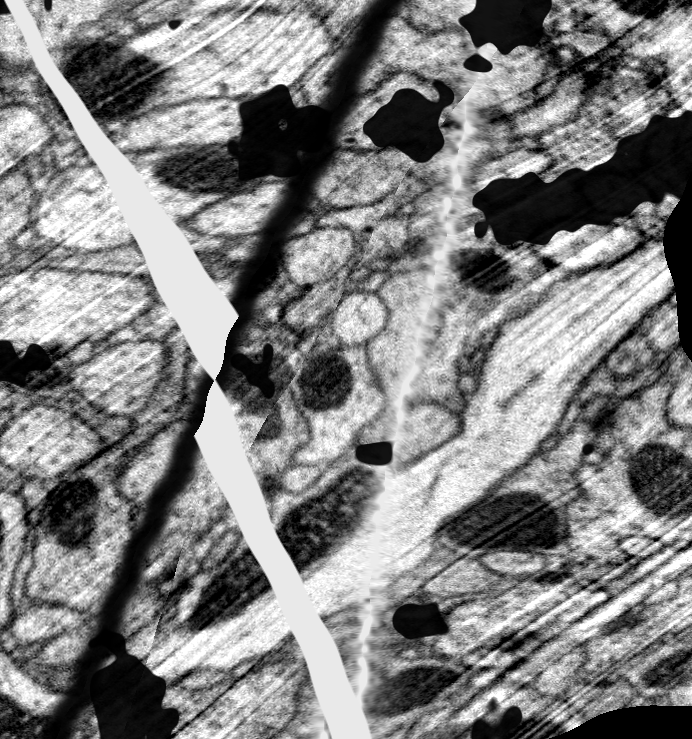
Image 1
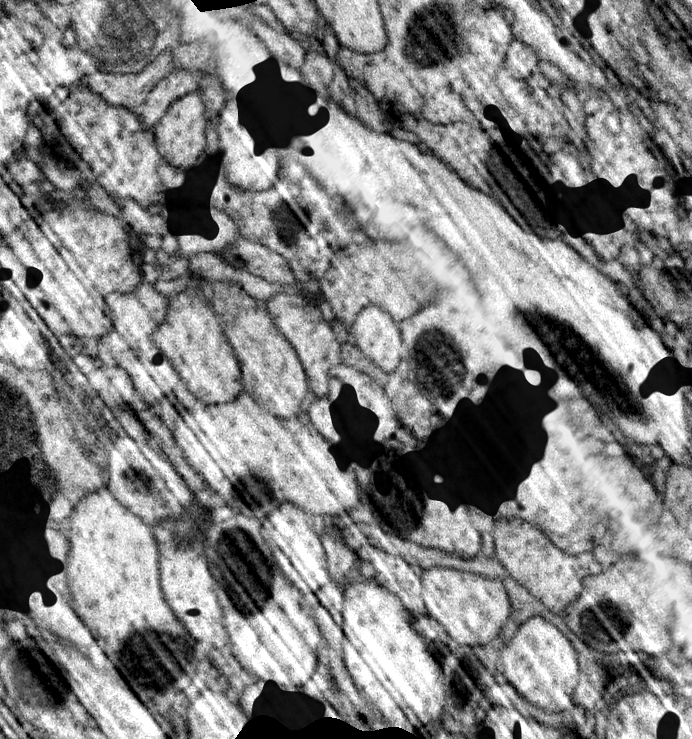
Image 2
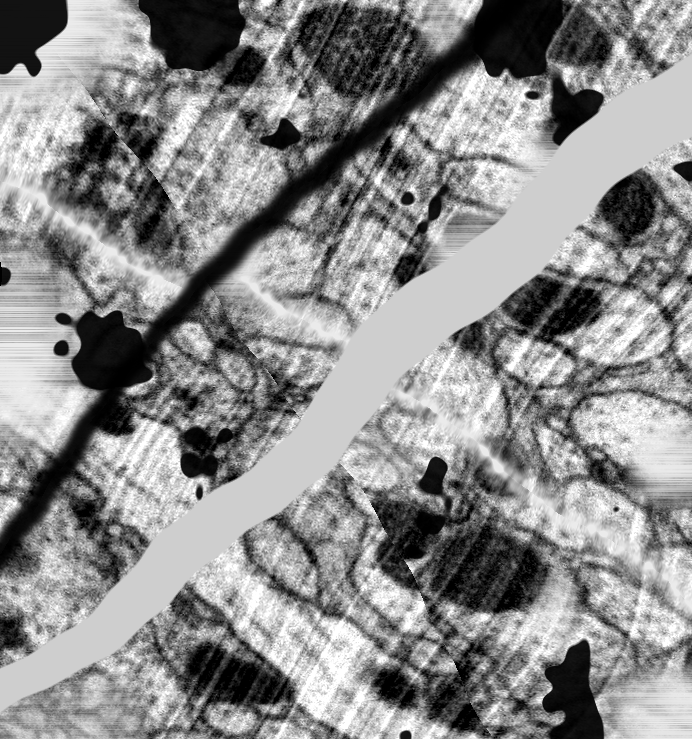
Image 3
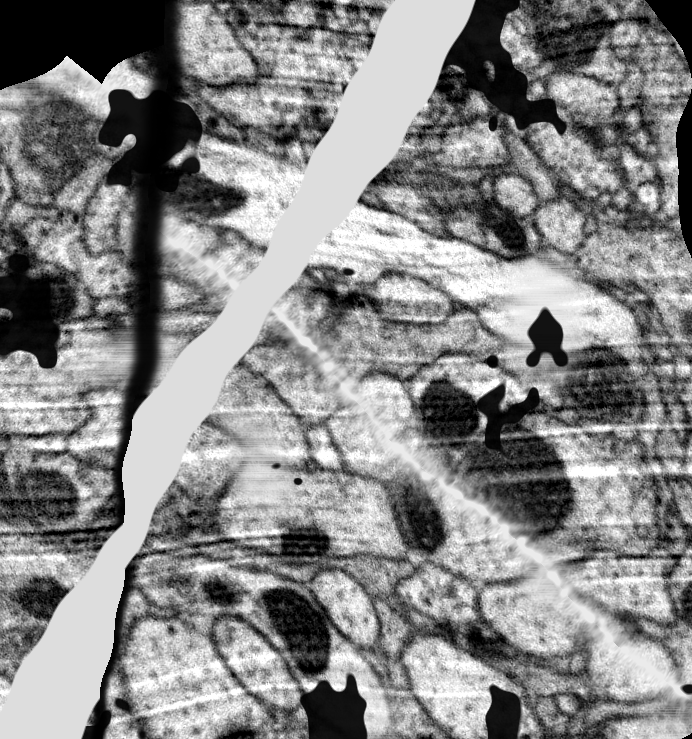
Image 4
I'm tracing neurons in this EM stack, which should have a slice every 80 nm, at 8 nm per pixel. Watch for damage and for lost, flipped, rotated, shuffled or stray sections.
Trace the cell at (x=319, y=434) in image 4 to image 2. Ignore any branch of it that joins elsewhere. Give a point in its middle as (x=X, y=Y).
(x=323, y=416)

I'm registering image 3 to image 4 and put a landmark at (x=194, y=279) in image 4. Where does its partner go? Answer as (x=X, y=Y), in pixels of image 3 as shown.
(x=207, y=374)

